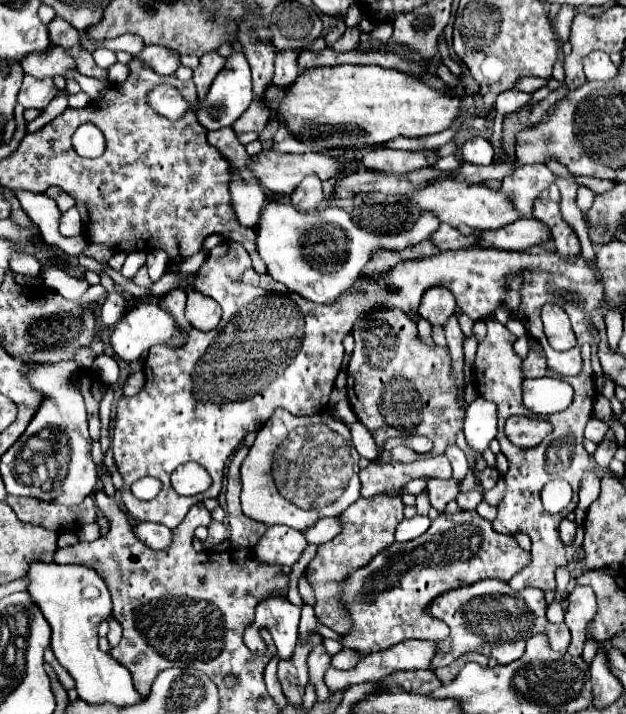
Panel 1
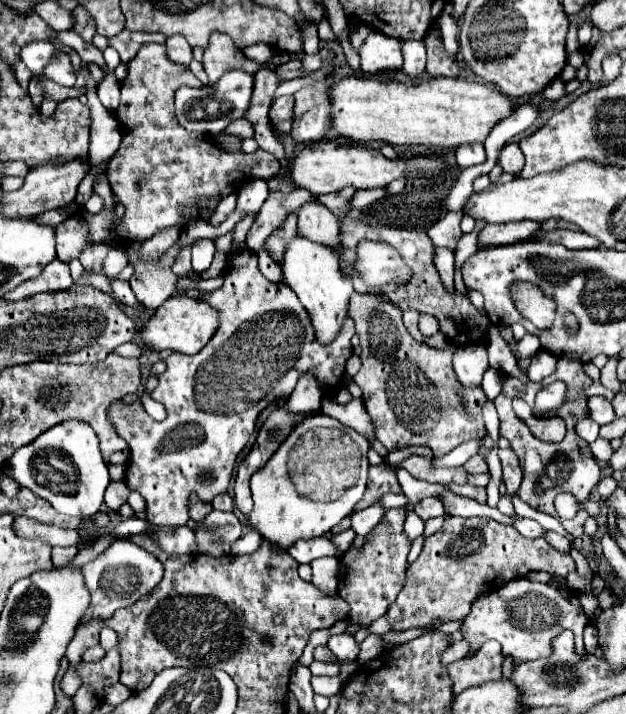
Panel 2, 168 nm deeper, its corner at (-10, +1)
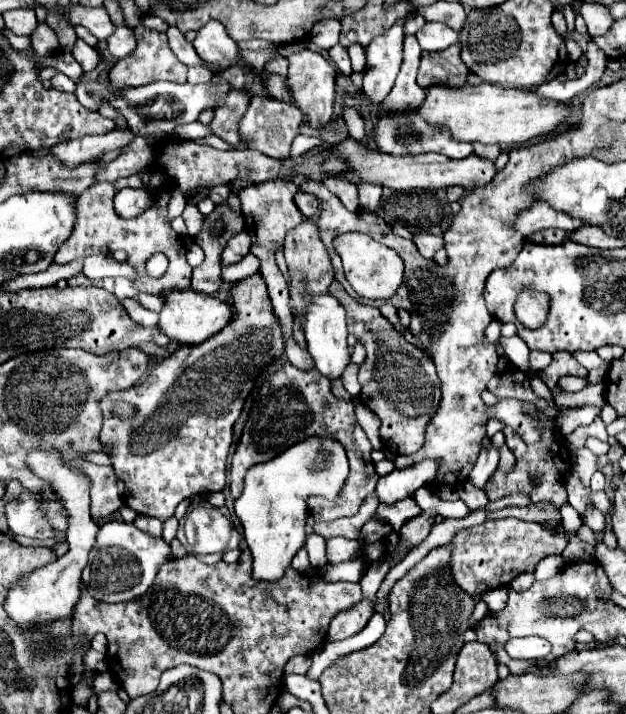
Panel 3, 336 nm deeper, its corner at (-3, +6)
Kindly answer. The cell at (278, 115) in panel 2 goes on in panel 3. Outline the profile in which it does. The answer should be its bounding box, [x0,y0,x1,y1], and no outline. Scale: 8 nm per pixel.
[238,97,304,159]

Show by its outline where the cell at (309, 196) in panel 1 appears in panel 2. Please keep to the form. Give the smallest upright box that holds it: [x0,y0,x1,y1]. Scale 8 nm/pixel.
[297,198,341,246]

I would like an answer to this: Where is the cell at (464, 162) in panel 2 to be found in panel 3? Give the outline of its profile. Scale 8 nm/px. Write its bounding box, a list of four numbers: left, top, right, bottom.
[372,35,472,159]

